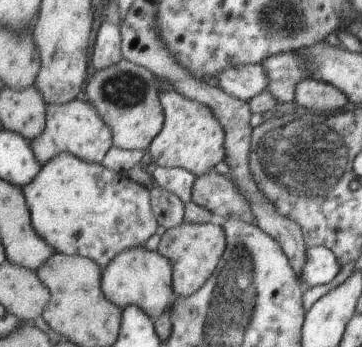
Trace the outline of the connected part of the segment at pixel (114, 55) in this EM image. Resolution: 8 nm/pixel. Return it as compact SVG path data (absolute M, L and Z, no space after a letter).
M103 23L99 30L94 49L94 65L97 70L118 64L122 56L121 29L116 23Z

